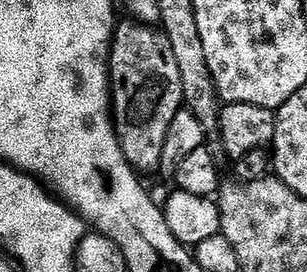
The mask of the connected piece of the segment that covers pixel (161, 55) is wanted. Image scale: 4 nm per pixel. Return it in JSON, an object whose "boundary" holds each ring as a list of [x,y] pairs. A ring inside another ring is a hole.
{"boundary":[[[139,22],[117,23],[110,45],[108,57],[108,78],[110,81],[110,111],[116,125],[116,137],[122,146],[122,154],[126,162],[137,173],[155,173],[160,166],[162,150],[166,143],[166,134],[175,115],[182,109],[182,78],[178,74],[178,66],[172,63],[171,51],[166,47],[161,33],[149,30]]]}

